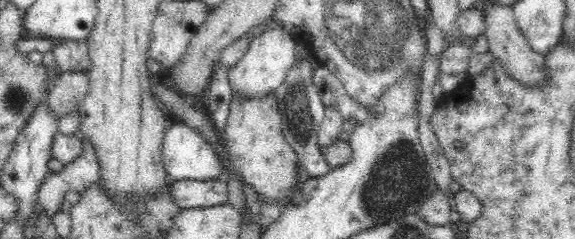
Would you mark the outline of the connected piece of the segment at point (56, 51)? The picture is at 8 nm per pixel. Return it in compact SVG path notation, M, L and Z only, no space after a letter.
M54 40L54 47L50 49L54 55L57 69L61 72L90 71L90 54L84 40Z

